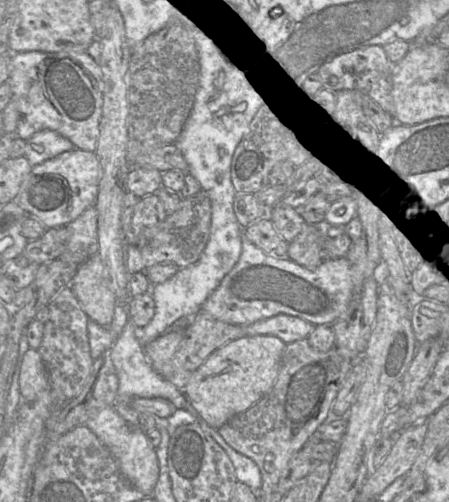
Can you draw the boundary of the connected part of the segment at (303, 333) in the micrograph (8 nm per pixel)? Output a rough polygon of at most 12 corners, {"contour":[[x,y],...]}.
{"contour":[[279,314],[245,326],[246,335],[272,335],[286,344],[316,326]]}

